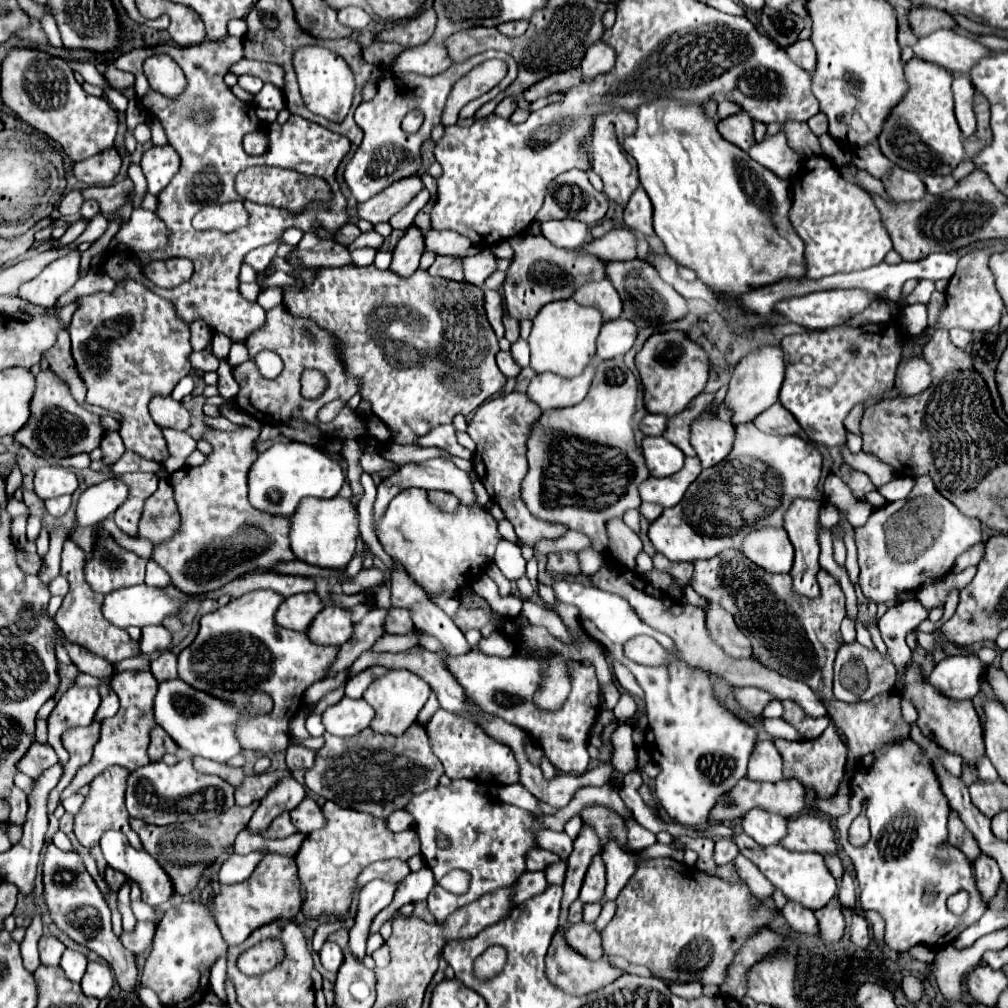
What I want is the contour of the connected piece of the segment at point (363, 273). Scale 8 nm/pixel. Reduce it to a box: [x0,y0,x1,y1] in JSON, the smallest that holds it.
[283,264,505,444]

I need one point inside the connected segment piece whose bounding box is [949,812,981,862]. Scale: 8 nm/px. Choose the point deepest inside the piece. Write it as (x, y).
(959, 836)

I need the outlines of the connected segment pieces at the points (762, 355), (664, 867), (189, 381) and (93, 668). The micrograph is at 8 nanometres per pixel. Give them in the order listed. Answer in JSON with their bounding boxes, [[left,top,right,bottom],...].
[[725,346,785,424],[601,852,773,986],[171,376,193,400],[65,640,113,678]]

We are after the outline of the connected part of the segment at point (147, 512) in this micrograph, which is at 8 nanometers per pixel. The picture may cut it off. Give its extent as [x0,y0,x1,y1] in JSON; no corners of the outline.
[139,480,179,544]

